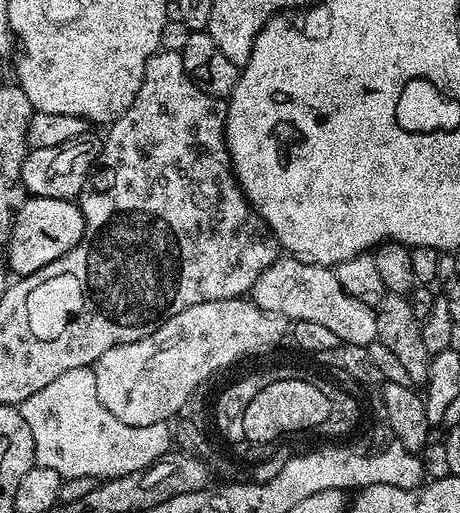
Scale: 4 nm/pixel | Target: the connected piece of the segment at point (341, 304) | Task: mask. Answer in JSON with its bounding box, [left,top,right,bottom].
[252,255,377,345]

